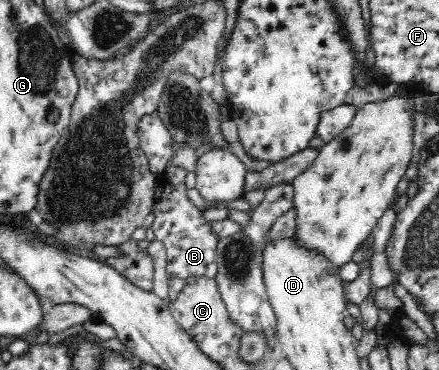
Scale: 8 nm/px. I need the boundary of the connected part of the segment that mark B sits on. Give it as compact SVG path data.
M167 165L165 170L158 174L155 181L155 194L152 215L154 222L152 230L156 241L164 245L168 256L166 275L168 280L180 279L184 282L193 278L206 278L215 280L217 275L218 238L210 230L209 221L204 218L203 211L192 204L186 196L184 182L188 171L181 167Z

